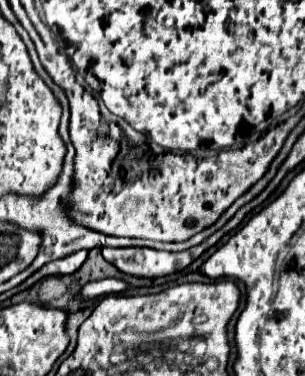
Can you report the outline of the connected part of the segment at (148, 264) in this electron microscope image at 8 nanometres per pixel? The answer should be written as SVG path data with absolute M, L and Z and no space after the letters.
M254 199L254 201L246 203L222 229L218 229L214 235L210 235L208 239L204 239L200 245L190 247L190 249L180 251L180 253L168 253L168 251L156 251L156 249L102 249L102 255L104 255L104 259L106 259L108 263L112 263L114 267L118 267L118 269L120 269L122 273L126 273L126 275L134 275L134 277L164 277L164 275L170 275L170 273L176 273L176 271L188 267L196 257L200 257L200 253L204 253L208 247L212 247L214 243L218 243L218 239L220 239L224 233L228 233L230 229L234 229L234 227L244 219L244 215L246 215L248 211L252 211L254 207L258 207L258 205L260 205L260 199Z

